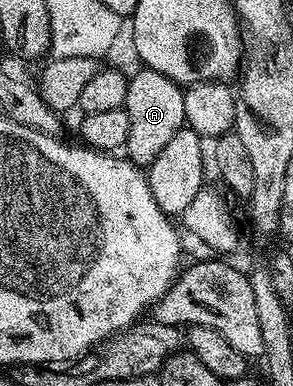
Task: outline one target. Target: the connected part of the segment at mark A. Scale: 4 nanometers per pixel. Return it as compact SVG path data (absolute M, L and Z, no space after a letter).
M138 69L129 76L124 110L128 113L130 124L124 155L131 163L149 165L160 153L160 149L164 149L164 145L168 145L168 141L172 141L172 137L183 130L186 114L182 92L183 88L164 77L164 73Z

